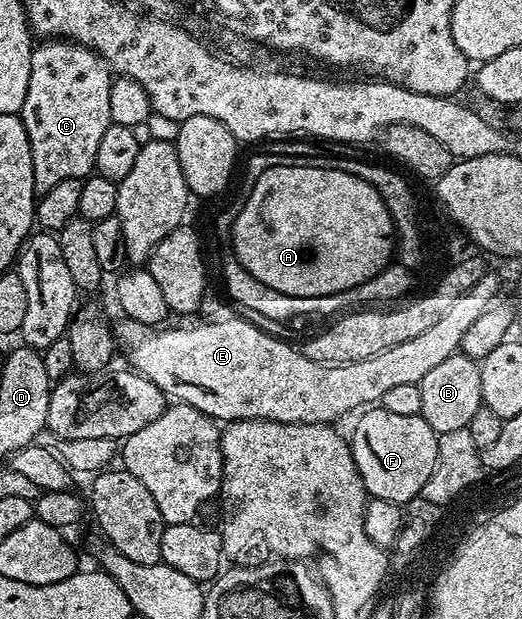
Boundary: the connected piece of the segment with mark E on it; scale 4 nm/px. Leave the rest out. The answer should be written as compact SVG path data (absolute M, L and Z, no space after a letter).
M487 271L467 295L459 295L459 299L445 312L439 323L423 331L423 335L415 335L415 339L407 339L407 343L399 343L387 351L379 351L371 359L363 359L346 365L324 365L315 363L315 359L307 359L300 348L288 345L269 333L264 333L257 325L244 321L241 317L229 317L226 321L209 321L206 325L189 325L186 329L165 329L135 323L121 319L118 325L112 326L116 344L125 352L125 357L136 372L142 373L155 387L165 392L166 398L174 402L190 405L203 415L213 418L218 423L231 421L278 421L279 423L316 423L328 425L337 423L340 417L348 415L352 409L373 407L380 402L391 387L403 383L420 385L423 375L430 373L438 363L443 363L461 348L463 335L467 335L471 323L479 319L498 300L497 277L493 271Z

